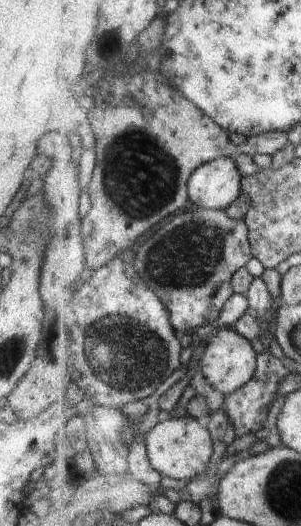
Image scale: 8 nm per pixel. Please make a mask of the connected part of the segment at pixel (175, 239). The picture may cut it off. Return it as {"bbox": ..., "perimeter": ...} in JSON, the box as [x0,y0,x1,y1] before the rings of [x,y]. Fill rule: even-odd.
{"bbox":[135,203,254,334],"perimeter":[[[192,203],[186,212],[169,221],[168,225],[153,235],[137,248],[135,266],[141,272],[142,279],[154,287],[158,295],[162,295],[169,307],[174,327],[183,334],[194,332],[196,327],[218,323],[224,305],[236,294],[234,276],[254,257],[250,227],[246,219],[234,219],[226,209],[206,209]]]}

